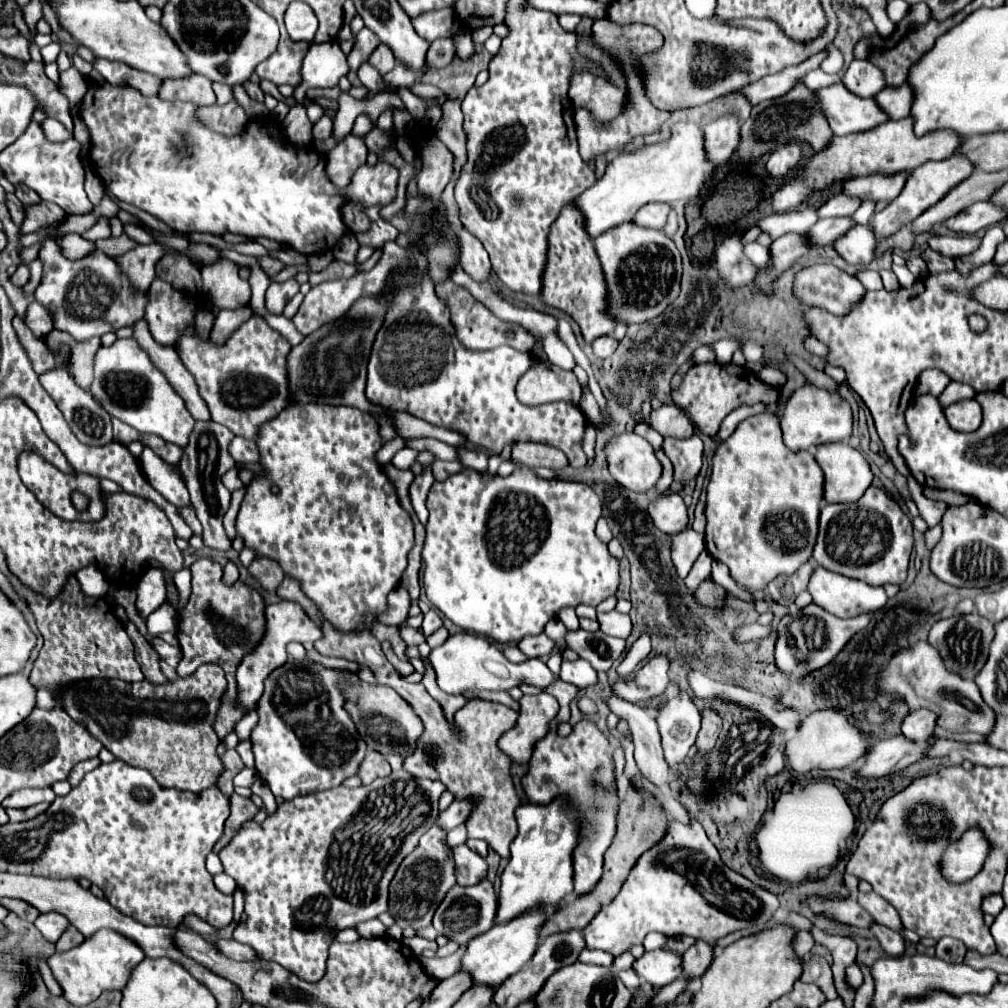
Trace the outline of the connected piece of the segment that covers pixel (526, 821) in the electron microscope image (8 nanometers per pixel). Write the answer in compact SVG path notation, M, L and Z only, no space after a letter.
M564 798L546 806L520 804L520 808L516 808L518 836L510 844L512 858L500 878L502 886L498 894L498 912L494 924L506 924L508 920L518 918L532 908L556 908L568 894L574 892L572 850L578 840L578 824L576 816L568 810L570 806L564 802Z

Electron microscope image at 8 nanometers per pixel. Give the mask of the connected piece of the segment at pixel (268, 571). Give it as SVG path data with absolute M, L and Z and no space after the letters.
M258 558L256 562L252 562L248 566L248 572L252 576L256 576L258 584L268 592L276 592L276 588L280 586L280 580L284 580L280 566L272 560L266 560L266 558Z

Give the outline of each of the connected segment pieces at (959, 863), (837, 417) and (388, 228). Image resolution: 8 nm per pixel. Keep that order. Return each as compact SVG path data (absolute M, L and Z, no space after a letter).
M972 828L966 832L966 836L962 836L944 852L942 874L948 876L950 882L970 880L981 870L984 856L986 856L986 840L982 838L980 830Z
M804 384L802 388L794 390L780 418L784 444L790 450L806 450L810 446L828 444L828 442L846 442L852 434L852 422L854 420L850 404L838 392L828 392L814 384Z
M378 220L370 226L370 230L365 233L358 234L356 236L361 246L370 245L374 248L380 248L384 242L390 242L390 240L396 240L400 236L400 232L386 220Z

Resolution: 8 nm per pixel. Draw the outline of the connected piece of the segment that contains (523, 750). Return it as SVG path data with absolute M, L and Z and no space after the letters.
M548 692L522 696L518 720L514 728L500 736L498 748L504 750L514 764L526 764L532 756L534 744L548 732L558 710L558 700Z

